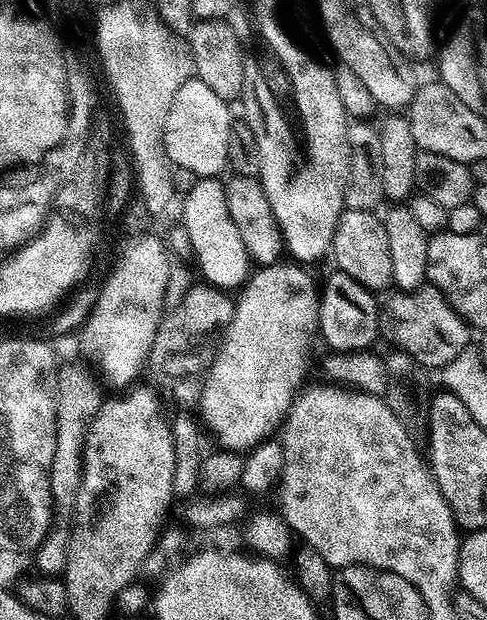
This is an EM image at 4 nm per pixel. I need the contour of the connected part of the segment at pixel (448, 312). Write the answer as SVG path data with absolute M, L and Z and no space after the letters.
M423 286L413 292L394 295L398 296L381 305L380 332L394 343L397 351L406 352L415 365L441 370L457 355L467 351L471 329L437 290Z

